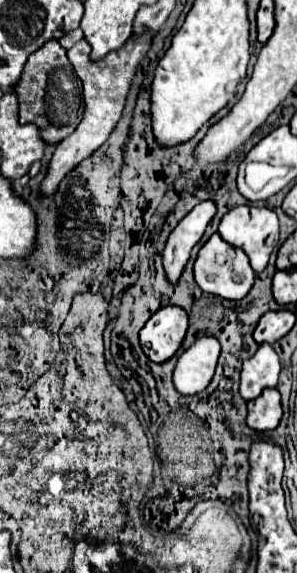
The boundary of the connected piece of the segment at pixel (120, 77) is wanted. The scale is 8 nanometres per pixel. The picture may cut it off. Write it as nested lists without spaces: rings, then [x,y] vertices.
[[[142,37],[140,41],[128,39],[126,45],[122,45],[122,49],[118,49],[114,53],[108,53],[100,61],[92,61],[90,59],[90,45],[84,39],[80,43],[76,43],[68,51],[68,59],[74,65],[76,75],[82,79],[82,87],[84,87],[82,95],[84,95],[86,109],[84,109],[84,117],[82,117],[80,125],[76,127],[76,131],[72,135],[68,135],[64,141],[58,143],[58,147],[56,147],[56,151],[52,155],[50,167],[48,167],[48,175],[44,177],[44,181],[40,185],[40,195],[42,197],[54,195],[58,191],[60,181],[76,165],[80,165],[86,157],[90,157],[108,139],[108,135],[112,133],[112,129],[120,121],[120,115],[122,115],[122,109],[124,109],[124,101],[126,101],[126,95],[128,95],[130,83],[134,79],[136,67],[140,65],[140,61],[146,55],[148,47],[150,47],[150,37]]]

